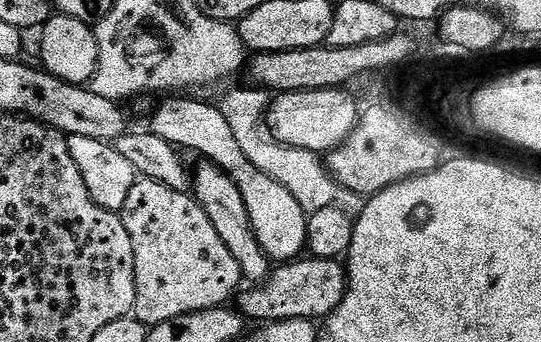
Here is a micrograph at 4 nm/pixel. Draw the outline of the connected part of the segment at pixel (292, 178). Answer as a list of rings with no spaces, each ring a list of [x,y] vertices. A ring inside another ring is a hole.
[[[257,86],[249,88],[237,88],[234,92],[226,94],[219,100],[221,113],[227,118],[231,130],[235,133],[235,139],[239,141],[243,154],[267,178],[275,178],[277,187],[280,190],[287,190],[303,206],[305,213],[315,210],[327,210],[327,206],[337,204],[350,214],[357,214],[362,211],[362,197],[353,192],[343,191],[341,187],[333,181],[333,176],[329,169],[325,167],[324,159],[318,153],[302,148],[292,148],[286,144],[278,144],[276,138],[269,133],[267,125],[267,113],[271,103],[271,96],[268,91]]]

